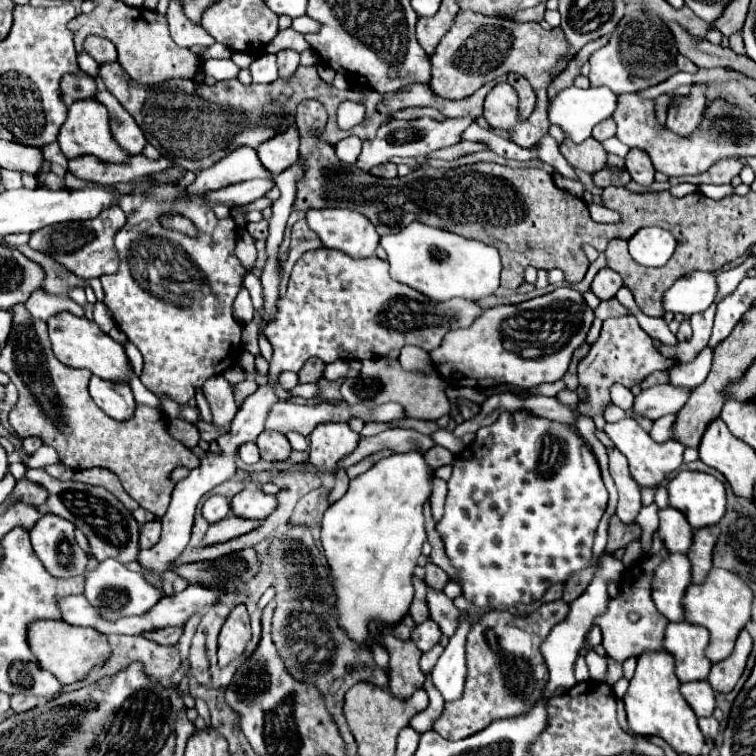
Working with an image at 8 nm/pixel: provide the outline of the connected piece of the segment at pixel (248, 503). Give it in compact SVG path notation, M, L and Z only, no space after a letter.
M242 490L230 500L230 510L234 516L246 516L250 520L262 520L276 508L276 498L264 494L262 490Z

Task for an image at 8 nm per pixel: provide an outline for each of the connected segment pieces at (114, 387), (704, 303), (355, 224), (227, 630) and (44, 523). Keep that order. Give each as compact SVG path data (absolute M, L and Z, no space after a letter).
M92 376L90 396L114 420L128 420L130 416L134 416L136 402L128 384L114 384Z
M692 272L674 282L664 294L664 310L692 316L704 312L716 298L716 272Z
M318 208L306 212L308 226L318 234L326 248L336 248L352 258L374 256L378 232L360 212L346 208Z
M238 604L226 618L218 636L218 664L220 668L238 660L252 642L250 616L244 604Z
M42 514L30 530L30 540L44 568L54 578L70 578L84 572L88 556L76 544L74 524L68 520L54 514Z

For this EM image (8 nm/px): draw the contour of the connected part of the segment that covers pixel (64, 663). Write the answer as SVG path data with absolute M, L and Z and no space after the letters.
M38 620L28 628L28 644L42 668L52 672L62 684L74 684L84 680L92 668L106 664L112 656L108 638L94 628L78 628L56 620Z

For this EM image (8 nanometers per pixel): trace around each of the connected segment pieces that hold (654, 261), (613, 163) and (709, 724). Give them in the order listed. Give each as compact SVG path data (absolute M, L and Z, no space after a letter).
M640 228L630 240L628 240L628 250L630 256L642 264L642 266L652 266L660 268L664 266L670 256L674 254L676 240L668 230L662 228Z
M608 154L606 166L602 170L598 170L592 176L592 180L600 188L606 188L606 186L626 186L630 182L630 174L624 168L624 158Z
M700 718L698 724L700 724L700 730L706 738L714 740L718 736L718 732L720 732L720 724L718 724L716 718Z

